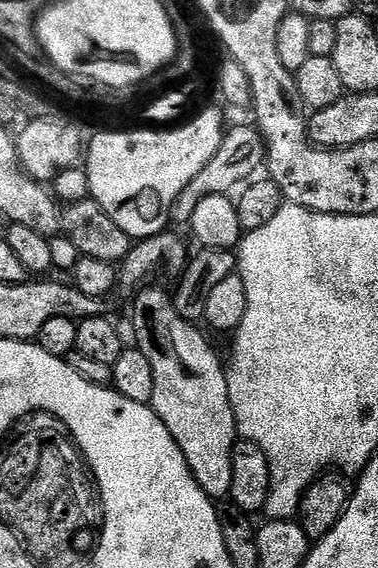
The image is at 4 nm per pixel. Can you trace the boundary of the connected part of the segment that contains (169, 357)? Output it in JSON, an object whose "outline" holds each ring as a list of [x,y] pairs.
{"outline":[[[142,286],[136,292],[137,301],[133,305],[135,347],[147,357],[151,373],[155,373],[151,406],[159,421],[167,425],[167,433],[175,437],[203,493],[221,501],[231,489],[231,453],[239,438],[227,389],[227,367],[209,344],[210,336],[204,330],[197,331],[197,323],[179,317],[173,295],[153,286]]]}

